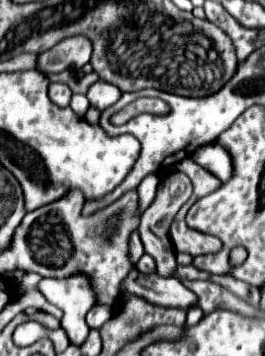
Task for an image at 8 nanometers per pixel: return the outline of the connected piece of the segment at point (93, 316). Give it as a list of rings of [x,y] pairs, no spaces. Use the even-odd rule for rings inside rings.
[[[93,305],[87,313],[87,325],[91,329],[99,329],[109,317],[111,317],[111,307],[109,305]]]

